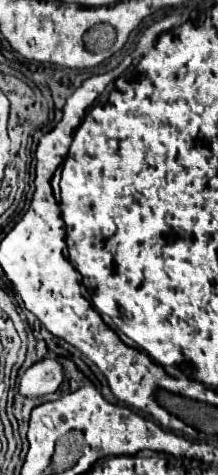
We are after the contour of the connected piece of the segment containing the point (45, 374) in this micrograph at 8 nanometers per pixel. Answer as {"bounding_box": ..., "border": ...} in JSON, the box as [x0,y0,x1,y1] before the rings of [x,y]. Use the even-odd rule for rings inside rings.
{"bounding_box":[19,358,65,396],"border":[[[43,358],[21,374],[19,392],[23,396],[51,394],[59,388],[59,384],[63,382],[63,376],[65,376],[63,366],[57,360]]]}

